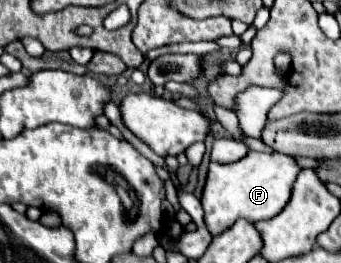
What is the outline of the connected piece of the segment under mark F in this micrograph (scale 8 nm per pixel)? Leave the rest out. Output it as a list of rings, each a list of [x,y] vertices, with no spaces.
[[[248,151],[248,155],[232,165],[210,163],[206,183],[202,189],[200,203],[204,207],[204,223],[212,237],[230,229],[238,219],[250,223],[276,217],[292,197],[292,185],[296,181],[300,167],[292,157],[284,153],[258,153]]]

